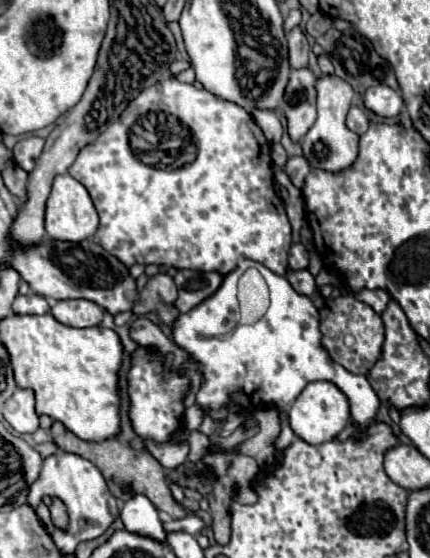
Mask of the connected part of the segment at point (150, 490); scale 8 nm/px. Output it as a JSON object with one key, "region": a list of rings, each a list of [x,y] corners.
{"region":[[[53,422],[51,426],[51,436],[53,436],[53,442],[65,450],[65,452],[73,452],[73,454],[79,454],[83,458],[87,458],[89,462],[93,462],[105,482],[107,482],[107,488],[109,492],[119,498],[119,500],[129,500],[133,494],[145,494],[159,510],[171,514],[173,518],[183,518],[187,516],[187,510],[173,498],[169,486],[167,486],[167,480],[165,480],[165,470],[163,466],[147,452],[147,450],[137,450],[133,448],[131,444],[121,444],[117,438],[109,438],[109,440],[103,440],[103,442],[87,442],[87,440],[81,440],[77,438],[73,432],[69,432],[61,422]]]}

